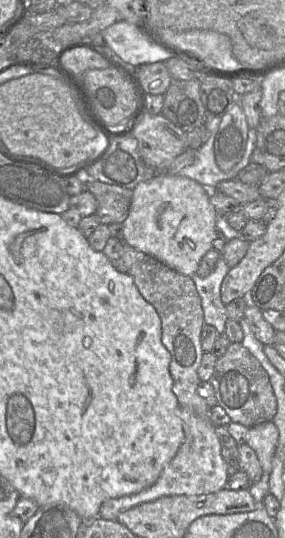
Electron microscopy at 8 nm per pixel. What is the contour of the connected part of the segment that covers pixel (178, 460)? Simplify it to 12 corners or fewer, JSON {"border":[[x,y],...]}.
{"border":[[180,408],[184,441],[157,481],[107,499],[99,518],[163,496],[209,494],[230,476],[216,426]]}

